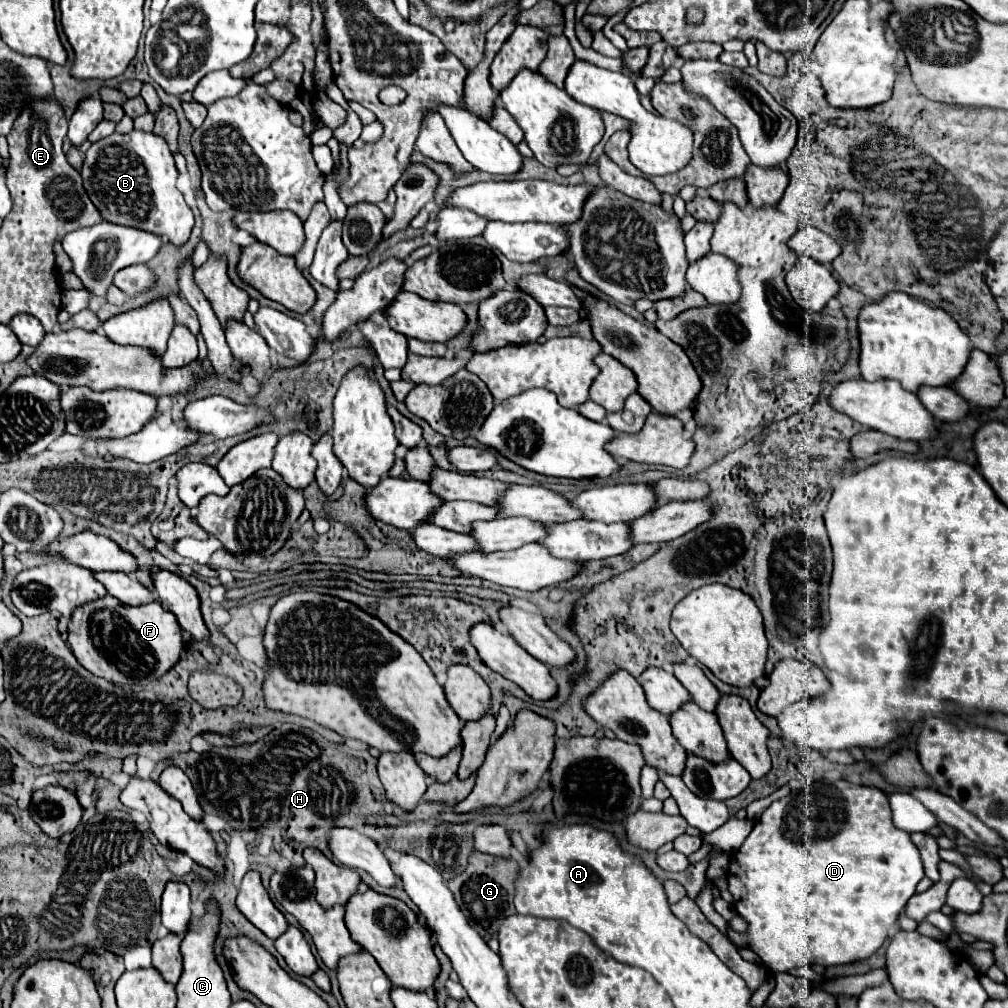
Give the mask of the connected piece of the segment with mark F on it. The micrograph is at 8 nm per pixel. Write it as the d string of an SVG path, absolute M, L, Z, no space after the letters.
M113 596L83 604L73 612L67 644L89 672L129 688L145 688L161 678L179 662L185 650L177 618L159 602L127 606Z

